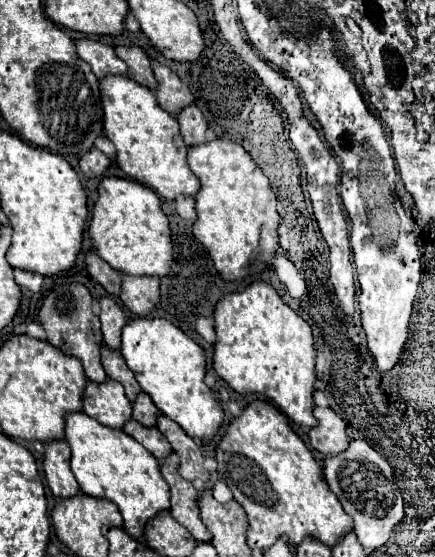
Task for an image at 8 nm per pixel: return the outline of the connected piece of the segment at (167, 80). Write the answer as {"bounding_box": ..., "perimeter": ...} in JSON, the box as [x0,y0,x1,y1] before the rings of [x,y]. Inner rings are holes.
{"bounding_box":[150,60,194,116],"perimeter":[[[150,60],[150,66],[152,66],[154,76],[158,80],[154,94],[158,98],[158,104],[166,112],[170,112],[174,116],[180,108],[184,108],[184,104],[194,102],[194,96],[188,90],[188,86],[168,66],[160,64],[158,60]]]}

